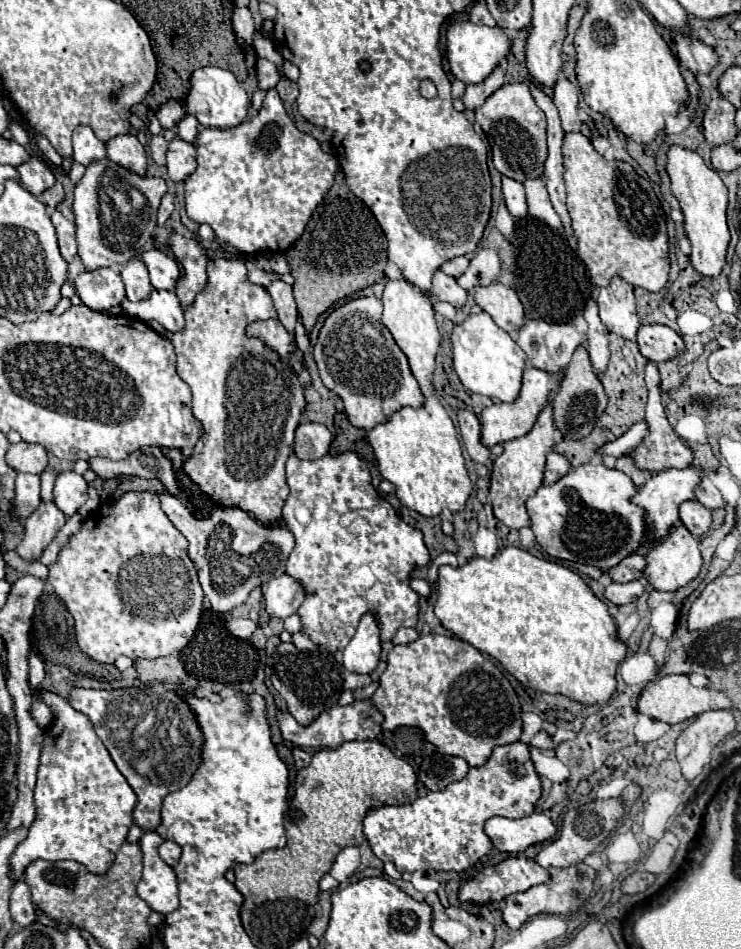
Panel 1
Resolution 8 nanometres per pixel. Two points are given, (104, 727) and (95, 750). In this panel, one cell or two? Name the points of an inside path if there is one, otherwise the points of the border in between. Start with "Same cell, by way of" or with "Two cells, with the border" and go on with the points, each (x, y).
Two cells, with the border (82, 712), (92, 721), (94, 732), (104, 743), (112, 760), (114, 760), (118, 767)

